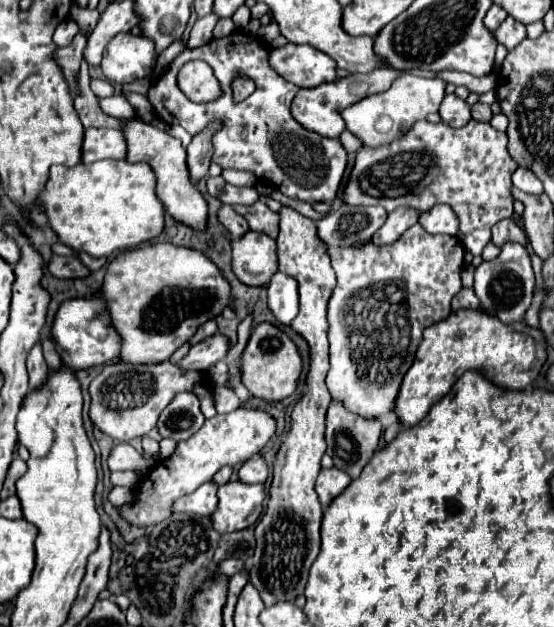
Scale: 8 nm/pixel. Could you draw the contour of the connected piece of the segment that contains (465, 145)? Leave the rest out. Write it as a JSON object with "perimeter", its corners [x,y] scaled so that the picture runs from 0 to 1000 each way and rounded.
{"perimeter":[[[850,190],[839,203],[814,203],[807,196],[774,196],[756,193],[731,212],[724,222],[681,234],[662,238],[652,234],[641,254],[641,266],[634,273],[630,292],[623,298],[623,324],[626,327],[688,327],[699,337],[709,337],[724,327],[742,327],[756,337],[778,333],[785,324],[807,324],[825,340],[832,359],[829,368],[839,375],[836,391],[847,404],[865,407],[879,384],[886,381],[886,362],[912,346],[926,343],[926,311],[922,311],[922,279],[933,270],[933,260],[922,254],[915,241],[915,215],[886,203],[886,196]]]}

